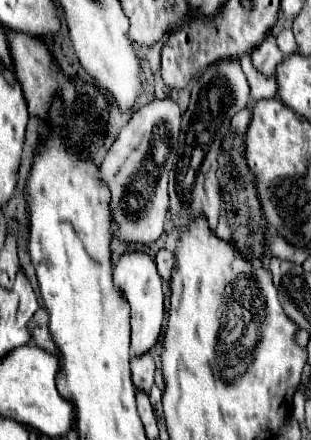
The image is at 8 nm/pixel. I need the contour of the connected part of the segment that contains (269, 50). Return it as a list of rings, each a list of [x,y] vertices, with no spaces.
[[[267,35],[265,41],[251,51],[251,61],[253,61],[253,67],[261,75],[265,75],[265,77],[275,75],[275,69],[283,61],[283,55],[281,55],[281,51],[279,51],[279,47],[271,35]]]

